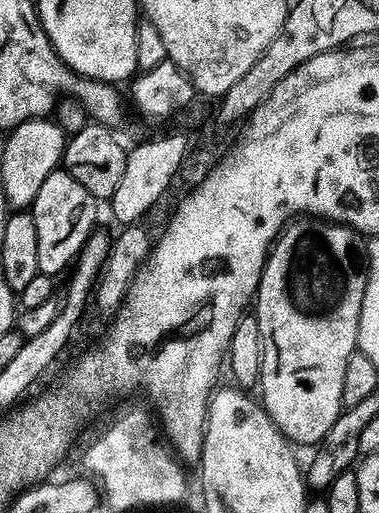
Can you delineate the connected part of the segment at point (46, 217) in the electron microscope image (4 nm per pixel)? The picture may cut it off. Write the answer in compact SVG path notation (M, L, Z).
M58 170L46 178L42 191L30 209L34 223L38 225L38 266L41 276L60 278L60 275L80 256L96 228L98 202L82 186L74 182L69 172Z

